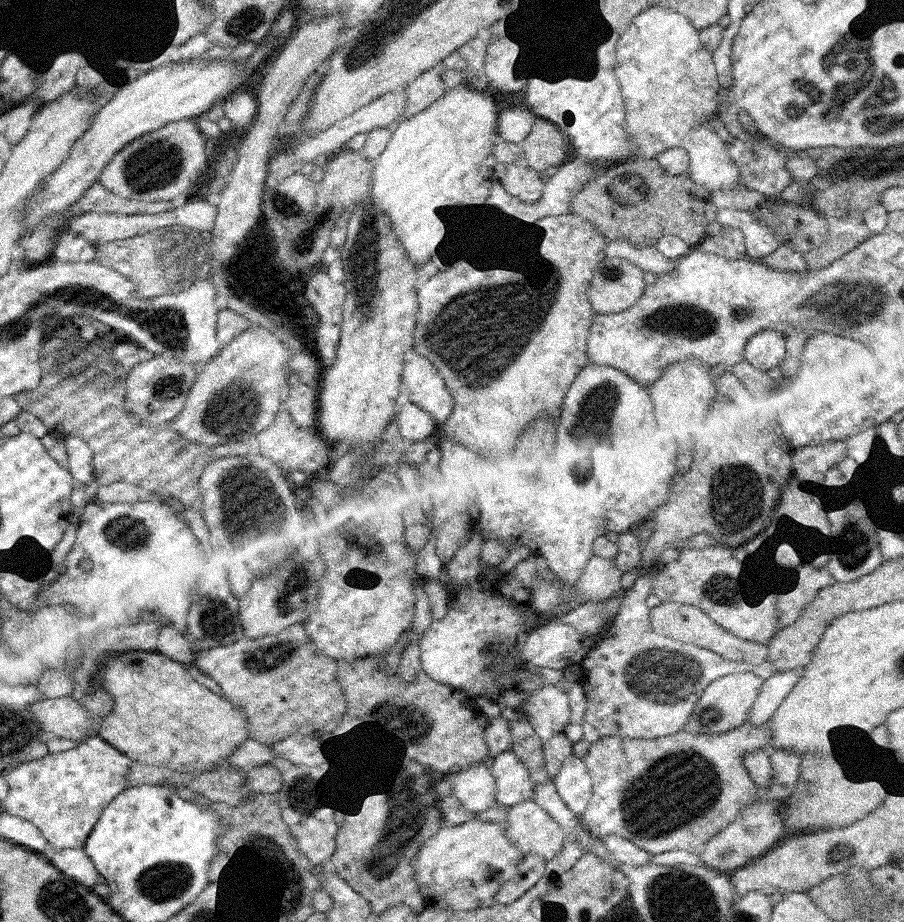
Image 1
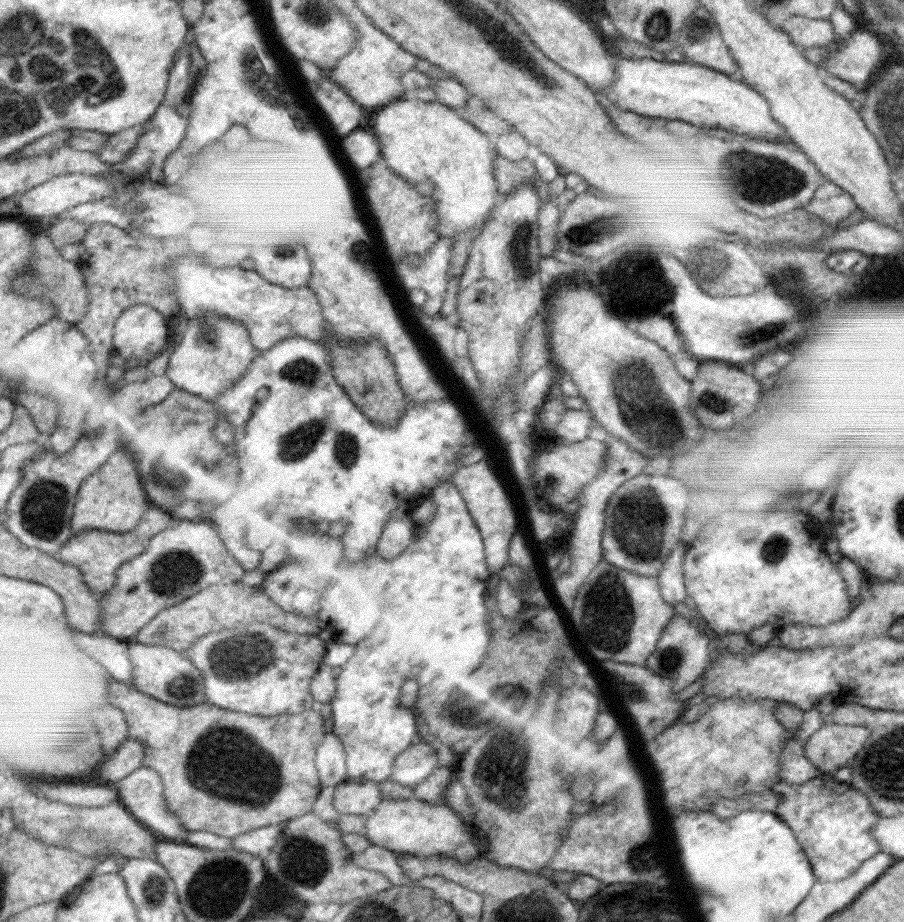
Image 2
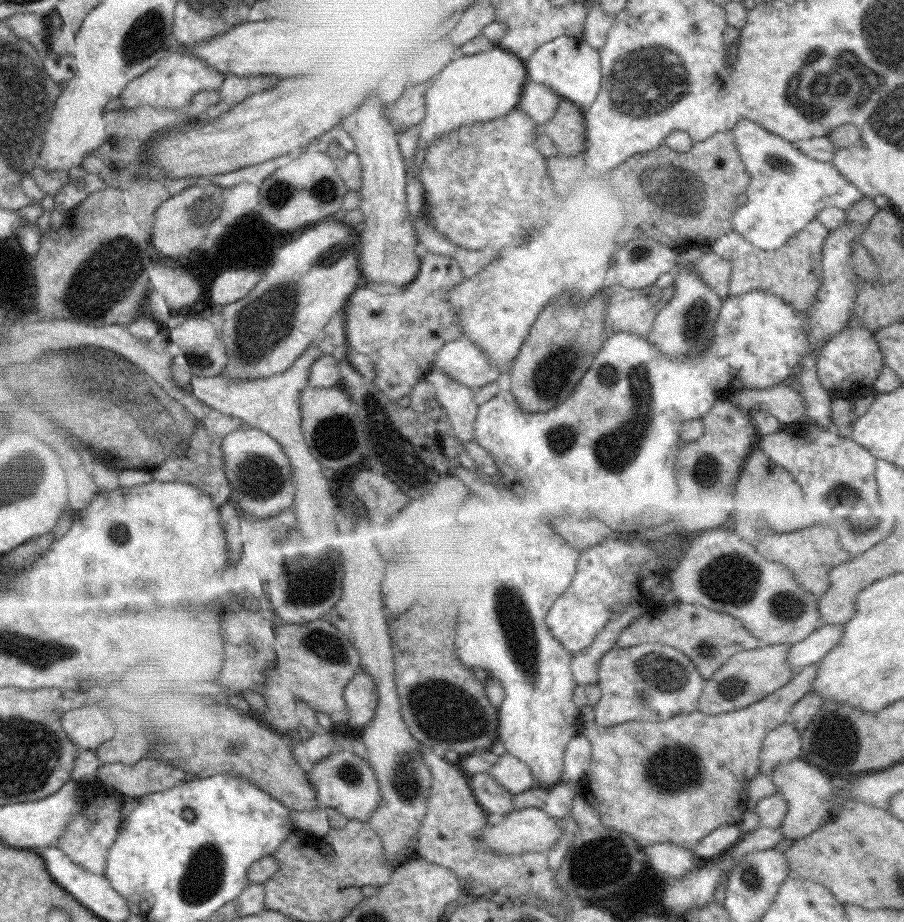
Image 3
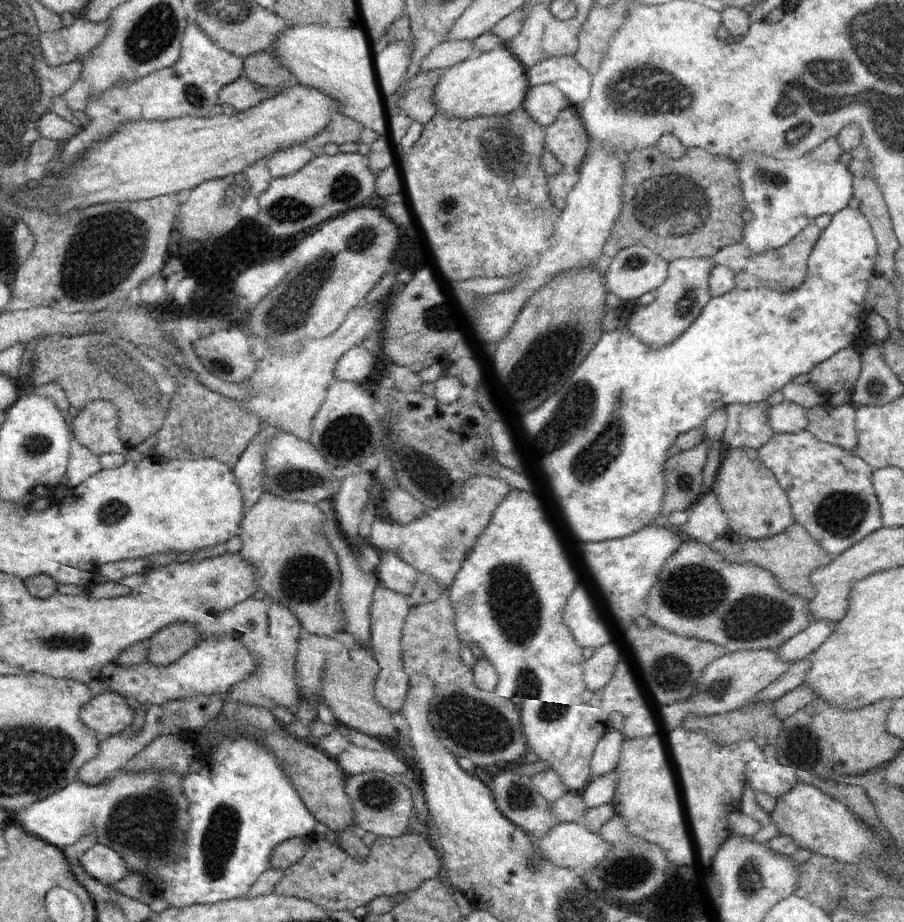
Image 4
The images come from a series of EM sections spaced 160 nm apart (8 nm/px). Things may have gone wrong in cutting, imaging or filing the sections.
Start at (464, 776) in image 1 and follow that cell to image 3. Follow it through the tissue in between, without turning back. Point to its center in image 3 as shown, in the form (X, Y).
(514, 775)

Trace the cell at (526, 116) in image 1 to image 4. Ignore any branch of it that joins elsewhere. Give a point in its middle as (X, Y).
(543, 103)

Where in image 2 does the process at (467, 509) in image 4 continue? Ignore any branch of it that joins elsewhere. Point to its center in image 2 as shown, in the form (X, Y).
(488, 502)

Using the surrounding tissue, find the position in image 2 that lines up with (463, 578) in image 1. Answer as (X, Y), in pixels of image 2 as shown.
(466, 563)

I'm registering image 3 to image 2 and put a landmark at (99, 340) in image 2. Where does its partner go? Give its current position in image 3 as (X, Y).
(801, 343)

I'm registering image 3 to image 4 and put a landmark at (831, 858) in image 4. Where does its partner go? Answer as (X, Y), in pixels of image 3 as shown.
(839, 835)

